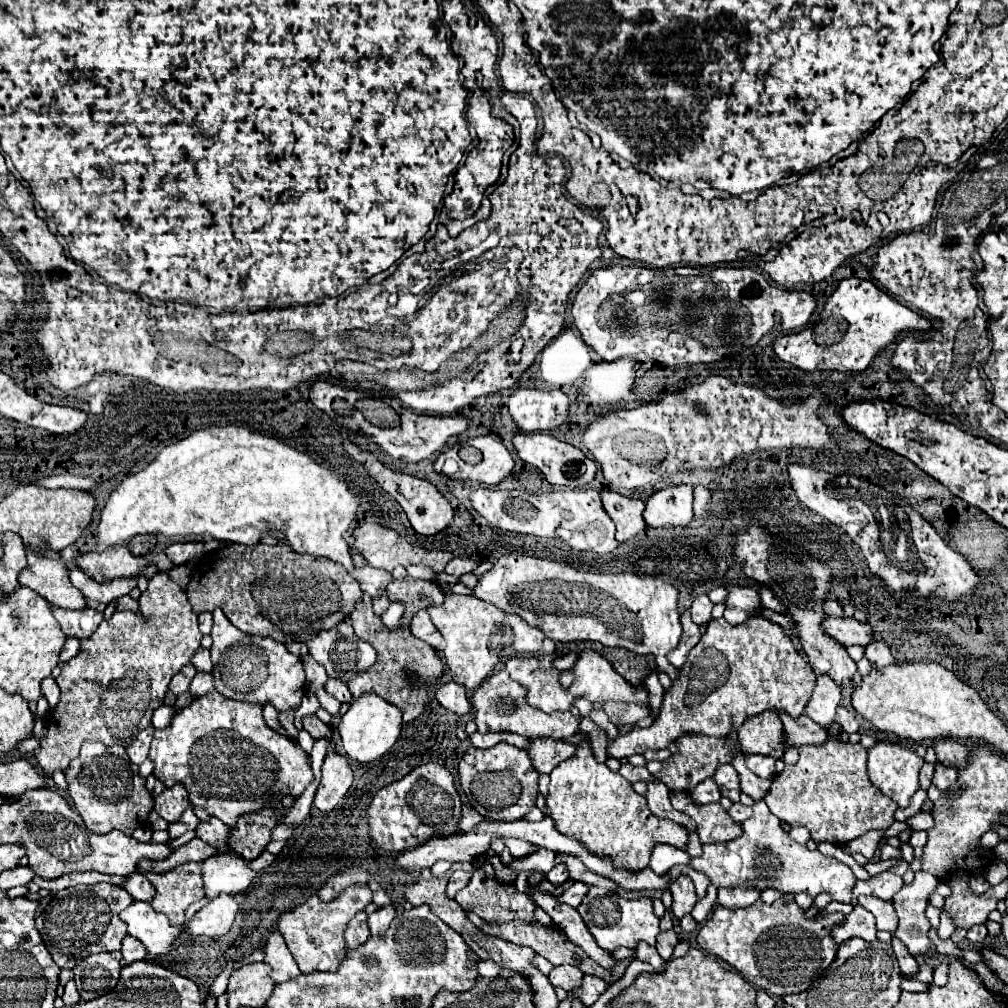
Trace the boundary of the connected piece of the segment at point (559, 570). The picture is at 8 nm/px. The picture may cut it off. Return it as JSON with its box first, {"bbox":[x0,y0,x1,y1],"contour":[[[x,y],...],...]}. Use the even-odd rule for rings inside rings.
{"bbox":[473,554,681,680],"contour":[[[509,554],[509,556],[501,556],[491,570],[479,576],[479,582],[473,592],[479,600],[495,604],[505,614],[515,614],[523,618],[529,626],[539,628],[547,638],[555,642],[591,640],[611,648],[615,646],[629,648],[635,654],[653,654],[659,672],[665,672],[673,680],[675,676],[679,676],[679,668],[675,668],[667,660],[667,654],[681,640],[677,590],[661,576],[639,576],[631,572],[599,574],[589,570],[575,570],[569,564],[555,562],[555,560],[543,560],[527,554]]]}

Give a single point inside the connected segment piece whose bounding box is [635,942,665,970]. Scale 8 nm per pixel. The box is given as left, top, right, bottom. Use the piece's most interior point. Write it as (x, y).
(647, 953)

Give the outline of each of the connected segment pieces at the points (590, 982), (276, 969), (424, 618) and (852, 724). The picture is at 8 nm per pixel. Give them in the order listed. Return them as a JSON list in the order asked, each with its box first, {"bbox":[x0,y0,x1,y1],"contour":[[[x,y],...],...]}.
[{"bbox":[575,974,609,1006],"contour":[[[587,974],[587,976],[583,976],[583,984],[581,984],[581,988],[575,990],[575,994],[583,1000],[585,1006],[591,1006],[607,990],[607,986],[609,984],[603,978]]]},{"bbox":[265,932,303,982],"contour":[[[273,932],[271,940],[267,940],[265,944],[265,962],[273,968],[271,978],[275,982],[287,982],[303,974],[279,932]]]},{"bbox":[411,610,445,650],"contour":[[[419,610],[419,612],[415,614],[415,618],[411,620],[411,632],[413,632],[417,638],[425,640],[427,644],[433,644],[433,648],[437,648],[437,650],[443,650],[443,646],[445,646],[443,636],[441,636],[441,632],[435,628],[435,624],[431,622],[427,610]]]},{"bbox":[835,706,859,732],"contour":[[[839,706],[839,712],[837,712],[837,718],[835,722],[839,722],[843,726],[845,732],[857,732],[859,730],[859,722],[857,722],[857,714],[853,708],[845,708],[845,706]]]}]

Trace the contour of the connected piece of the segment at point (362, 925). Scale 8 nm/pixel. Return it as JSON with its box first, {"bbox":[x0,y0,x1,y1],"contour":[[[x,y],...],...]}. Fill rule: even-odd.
{"bbox":[345,912,369,950],"contour":[[[359,912],[353,916],[345,928],[345,942],[349,950],[355,950],[363,946],[369,940],[369,926],[367,926],[367,914]]]}

